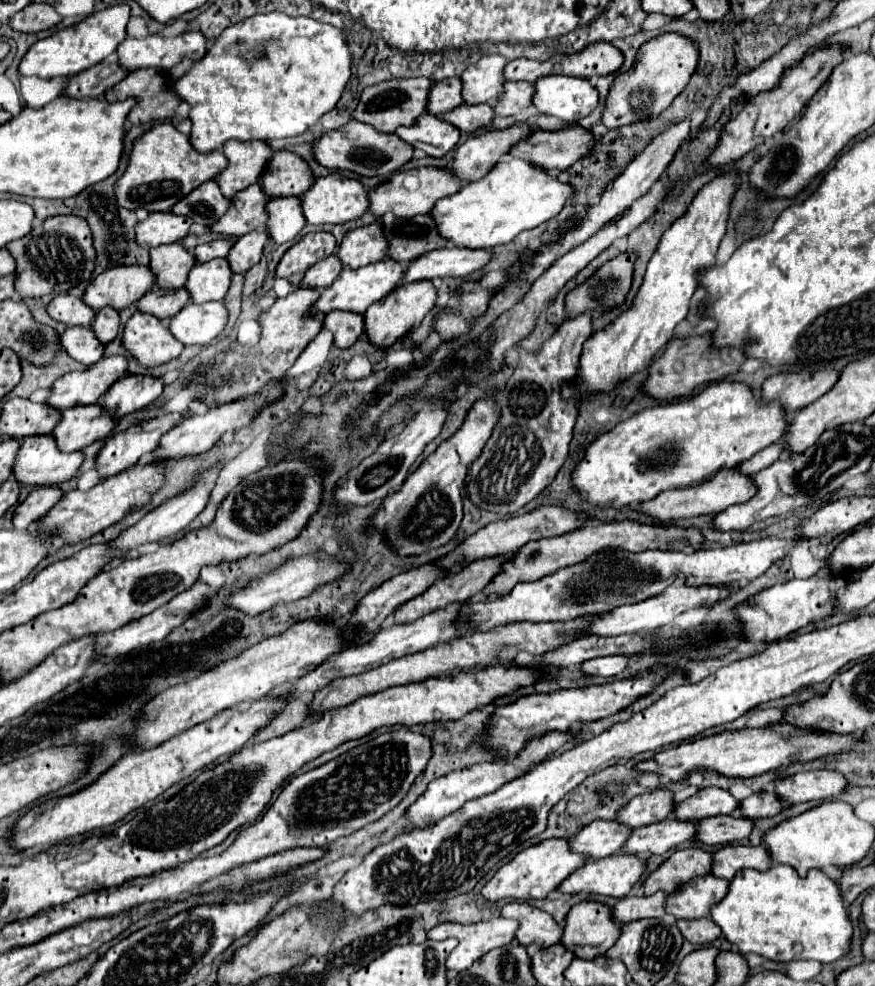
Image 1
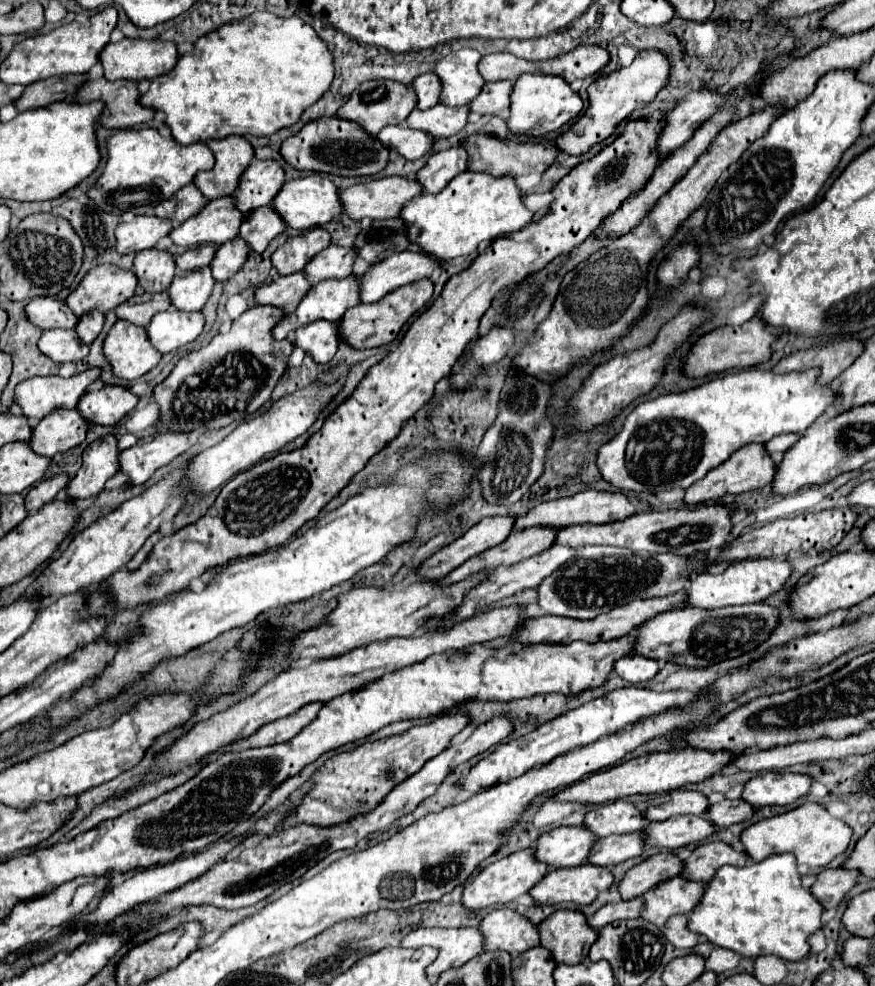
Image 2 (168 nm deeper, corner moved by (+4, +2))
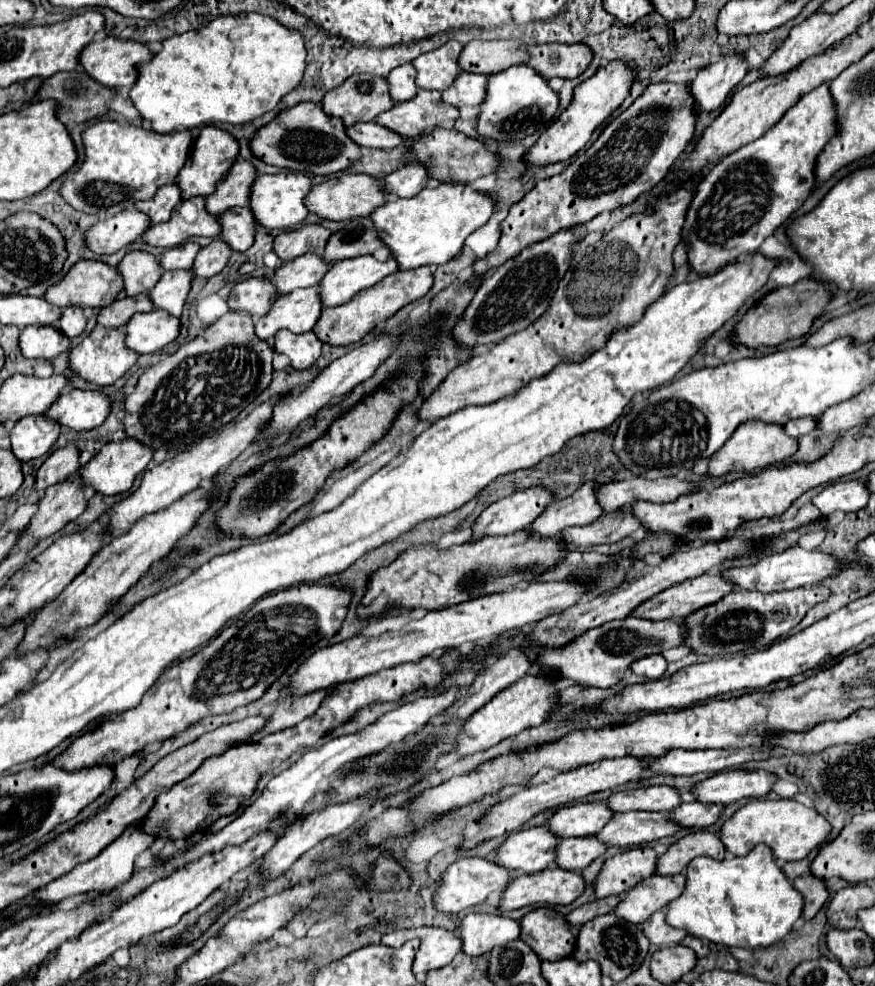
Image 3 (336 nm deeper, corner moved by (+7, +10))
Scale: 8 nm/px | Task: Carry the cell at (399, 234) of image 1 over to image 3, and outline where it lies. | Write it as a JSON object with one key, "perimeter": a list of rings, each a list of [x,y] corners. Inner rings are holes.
{"perimeter":[[[359,217],[359,219],[347,221],[341,231],[329,237],[321,257],[329,265],[333,265],[335,261],[341,261],[341,259],[371,255],[379,247],[383,245],[379,245],[379,237],[375,237],[375,227],[371,225],[369,217]]]}

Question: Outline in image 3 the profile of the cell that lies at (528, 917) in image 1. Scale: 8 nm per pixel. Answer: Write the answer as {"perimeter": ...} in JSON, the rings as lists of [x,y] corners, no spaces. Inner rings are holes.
{"perimeter":[[[469,913],[461,919],[459,937],[461,951],[465,955],[485,955],[495,945],[505,945],[507,941],[517,939],[521,933],[519,923],[503,915],[481,915]]]}

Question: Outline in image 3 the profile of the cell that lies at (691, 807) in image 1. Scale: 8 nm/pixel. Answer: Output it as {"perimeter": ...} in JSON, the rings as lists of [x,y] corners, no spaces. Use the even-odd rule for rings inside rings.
{"perimeter":[[[669,785],[639,787],[613,793],[607,799],[611,811],[671,811],[679,805],[679,791]]]}

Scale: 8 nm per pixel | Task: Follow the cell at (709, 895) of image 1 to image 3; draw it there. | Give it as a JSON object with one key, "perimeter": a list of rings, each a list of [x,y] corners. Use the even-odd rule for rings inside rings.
{"perimeter":[[[651,875],[625,893],[615,907],[615,915],[631,923],[643,923],[651,913],[663,909],[667,901],[679,897],[679,893],[683,893],[683,885],[683,875]]]}

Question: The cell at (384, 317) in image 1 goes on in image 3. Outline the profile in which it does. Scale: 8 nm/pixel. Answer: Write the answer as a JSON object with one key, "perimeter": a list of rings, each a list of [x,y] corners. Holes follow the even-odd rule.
{"perimeter":[[[429,267],[423,269],[411,269],[411,273],[393,273],[387,279],[379,281],[377,285],[359,291],[351,301],[347,301],[345,305],[339,307],[331,307],[331,309],[323,309],[321,317],[317,319],[313,333],[317,335],[317,339],[321,343],[327,345],[335,345],[335,347],[343,347],[343,345],[351,345],[351,343],[359,343],[369,331],[373,331],[377,327],[377,323],[389,319],[391,315],[395,315],[401,307],[405,307],[407,303],[413,303],[417,299],[421,299],[433,285],[433,275],[429,271]]]}

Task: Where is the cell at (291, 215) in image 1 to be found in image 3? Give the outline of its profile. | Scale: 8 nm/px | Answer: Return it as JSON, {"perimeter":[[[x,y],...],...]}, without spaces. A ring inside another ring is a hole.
{"perimeter":[[[233,207],[219,215],[221,233],[219,239],[225,241],[231,251],[245,251],[253,245],[255,237],[255,219],[247,207]]]}

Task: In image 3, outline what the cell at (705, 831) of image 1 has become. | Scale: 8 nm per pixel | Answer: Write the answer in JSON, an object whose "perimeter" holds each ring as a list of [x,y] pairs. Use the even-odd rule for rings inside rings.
{"perimeter":[[[629,811],[629,813],[615,813],[611,821],[595,833],[599,841],[605,845],[643,845],[665,835],[673,835],[683,831],[683,827],[671,823],[667,813],[645,813],[645,811]]]}

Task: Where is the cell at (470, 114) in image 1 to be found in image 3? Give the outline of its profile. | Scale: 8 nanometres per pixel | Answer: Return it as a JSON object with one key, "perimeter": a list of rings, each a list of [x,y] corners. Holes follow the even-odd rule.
{"perimeter":[[[419,91],[413,99],[395,103],[389,111],[379,113],[375,123],[401,135],[403,139],[413,139],[447,119],[459,119],[459,109],[443,103],[439,91]]]}

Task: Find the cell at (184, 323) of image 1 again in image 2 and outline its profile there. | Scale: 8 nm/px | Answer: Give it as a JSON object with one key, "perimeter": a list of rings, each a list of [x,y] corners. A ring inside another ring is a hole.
{"perimeter":[[[170,307],[168,311],[162,311],[156,317],[152,317],[146,331],[152,345],[156,345],[160,353],[168,353],[194,341],[202,333],[204,323],[206,319],[202,311],[188,313]]]}

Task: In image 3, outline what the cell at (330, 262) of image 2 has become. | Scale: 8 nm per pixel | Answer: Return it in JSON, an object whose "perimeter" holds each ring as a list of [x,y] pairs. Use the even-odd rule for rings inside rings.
{"perimeter":[[[305,253],[303,257],[283,263],[267,279],[273,283],[277,295],[287,295],[295,289],[317,285],[319,277],[323,277],[323,273],[327,273],[327,267],[329,265],[317,253]]]}

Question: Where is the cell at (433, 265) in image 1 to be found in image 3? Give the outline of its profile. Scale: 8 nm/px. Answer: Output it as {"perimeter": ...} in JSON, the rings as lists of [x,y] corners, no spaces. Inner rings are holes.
{"perimeter":[[[363,255],[347,261],[337,261],[319,281],[319,299],[323,307],[337,307],[349,301],[361,289],[373,287],[383,277],[395,273],[395,261],[377,261],[373,255]]]}

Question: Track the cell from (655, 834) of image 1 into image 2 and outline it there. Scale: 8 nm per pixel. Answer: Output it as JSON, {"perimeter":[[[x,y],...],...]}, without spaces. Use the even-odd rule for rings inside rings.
{"perimeter":[[[634,831],[634,833],[626,833],[626,835],[608,835],[602,837],[592,853],[590,853],[590,861],[594,865],[602,865],[602,867],[616,867],[618,863],[632,859],[632,857],[640,857],[644,853],[646,847],[646,833],[642,831]]]}

